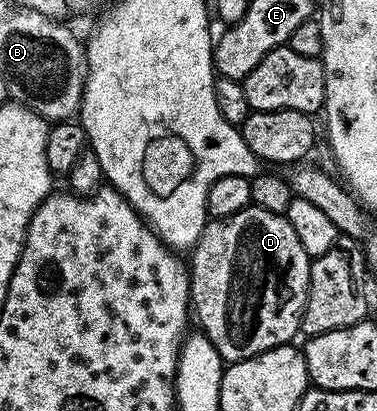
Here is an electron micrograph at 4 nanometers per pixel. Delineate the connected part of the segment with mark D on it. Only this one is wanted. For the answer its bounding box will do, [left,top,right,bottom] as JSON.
[190,205,312,363]

